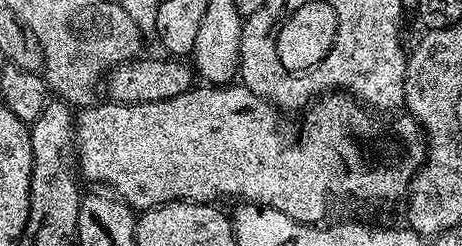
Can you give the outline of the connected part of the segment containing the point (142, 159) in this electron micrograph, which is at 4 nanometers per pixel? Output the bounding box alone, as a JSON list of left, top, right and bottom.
[75,83,427,225]

